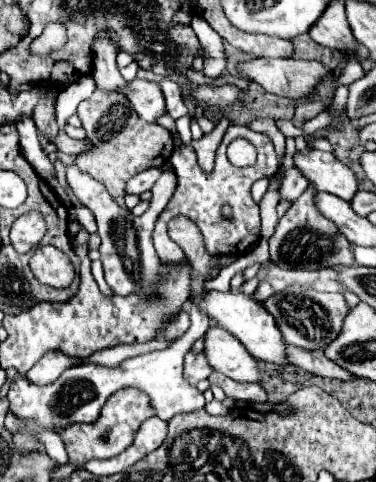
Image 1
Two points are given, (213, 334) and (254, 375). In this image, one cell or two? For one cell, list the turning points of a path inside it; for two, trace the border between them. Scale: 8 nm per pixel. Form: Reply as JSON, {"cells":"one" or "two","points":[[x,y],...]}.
{"cells":"one","points":[[245,368]]}

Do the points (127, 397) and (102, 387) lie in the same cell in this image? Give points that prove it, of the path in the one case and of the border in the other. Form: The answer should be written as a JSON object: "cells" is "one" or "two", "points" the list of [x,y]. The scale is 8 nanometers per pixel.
{"cells":"two","points":[[99,416],[105,401],[114,392],[122,390],[122,388],[136,388],[136,390],[143,392],[149,398],[149,407],[152,410]]}

